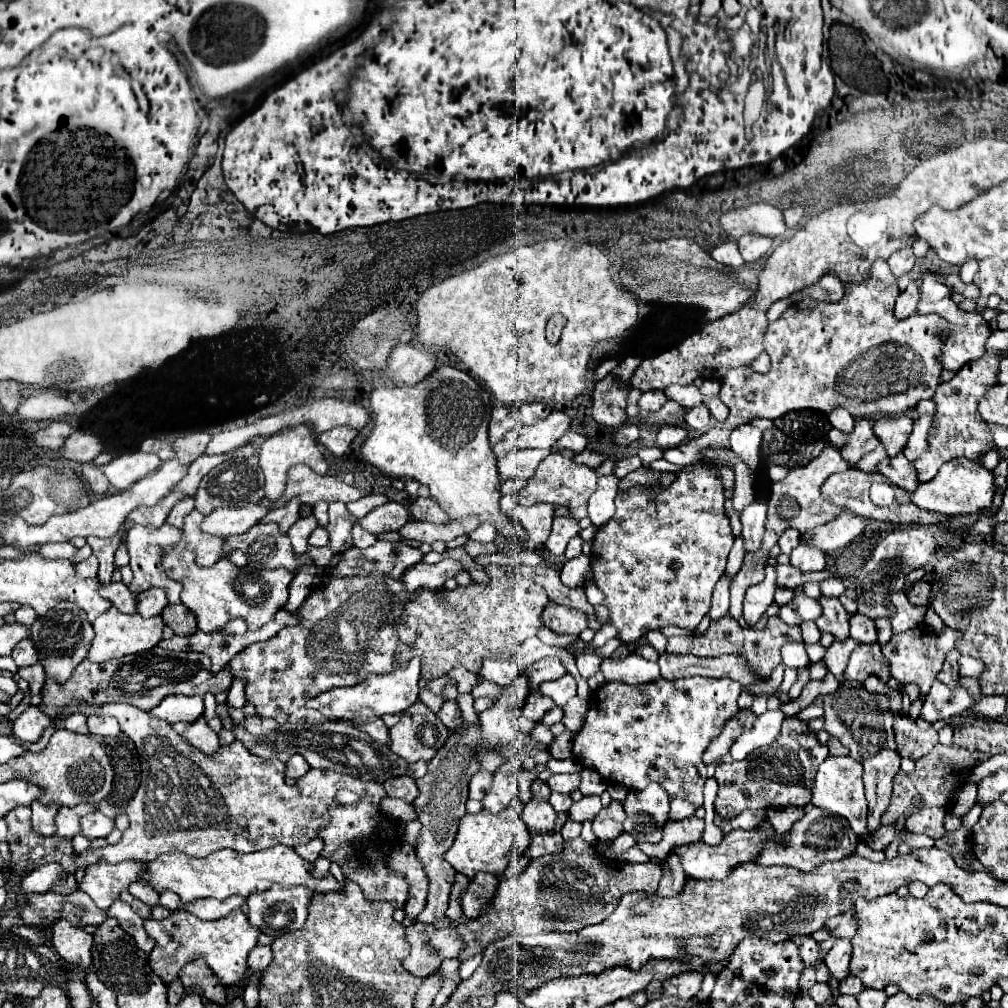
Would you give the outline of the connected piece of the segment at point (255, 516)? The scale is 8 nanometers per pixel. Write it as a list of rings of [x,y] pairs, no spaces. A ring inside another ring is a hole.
[[[245,504],[237,508],[217,508],[211,512],[211,516],[205,516],[205,522],[201,528],[213,536],[233,536],[243,534],[251,526],[255,526],[261,518],[267,516],[271,508],[263,504]]]

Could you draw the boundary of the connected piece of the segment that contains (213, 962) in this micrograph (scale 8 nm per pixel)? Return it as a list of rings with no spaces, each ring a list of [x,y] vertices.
[[[175,910],[165,920],[147,920],[145,930],[147,936],[155,940],[155,948],[151,950],[149,962],[153,964],[153,970],[159,972],[165,984],[173,982],[185,964],[203,958],[225,988],[239,986],[247,980],[249,976],[247,958],[249,952],[257,946],[257,938],[261,934],[259,928],[249,924],[247,916],[241,910],[233,910],[229,916],[213,922],[201,920],[185,910]]]

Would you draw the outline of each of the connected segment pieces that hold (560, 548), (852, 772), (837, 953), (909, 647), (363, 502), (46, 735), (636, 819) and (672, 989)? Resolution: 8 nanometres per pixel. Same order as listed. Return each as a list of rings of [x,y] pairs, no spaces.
[[[557,516],[553,520],[553,526],[551,526],[551,534],[545,542],[545,548],[549,552],[553,552],[555,556],[561,556],[569,544],[569,540],[573,536],[577,536],[581,532],[579,524],[573,520],[573,518],[565,518],[565,516]]]
[[[829,754],[829,758],[817,770],[817,776],[815,776],[815,782],[811,788],[811,804],[825,812],[845,816],[849,820],[849,826],[853,828],[855,836],[859,840],[865,840],[869,830],[865,824],[867,822],[867,800],[863,794],[861,772],[863,772],[861,762],[857,762],[853,758],[837,758],[837,756]]]
[[[841,938],[835,942],[835,946],[825,954],[825,964],[835,978],[845,978],[849,974],[849,960],[851,960],[853,944],[849,938]]]
[[[915,628],[915,630],[907,630],[903,634],[895,634],[885,646],[883,646],[883,656],[889,660],[889,670],[891,676],[897,682],[903,684],[917,684],[921,694],[927,694],[937,672],[943,666],[945,656],[955,648],[955,640],[957,640],[957,632],[953,630],[943,630],[941,634],[935,634],[933,630],[927,628]]]
[[[367,494],[367,496],[363,496],[363,498],[357,500],[357,502],[349,502],[347,508],[349,508],[349,512],[351,512],[355,518],[363,518],[363,516],[367,516],[373,508],[383,506],[385,502],[389,502],[389,500],[387,500],[387,496],[383,496],[383,494]]]
[[[50,725],[49,727],[47,727],[45,729],[43,735],[41,736],[41,738],[36,743],[23,742],[19,739],[15,738],[12,730],[9,731],[7,736],[9,738],[11,738],[12,740],[15,740],[15,742],[17,742],[17,744],[23,744],[23,746],[25,746],[29,751],[39,752],[39,751],[43,750],[45,748],[45,746],[47,746],[51,736],[55,732],[55,730],[56,730],[56,728],[53,725]]]
[[[649,784],[641,792],[629,792],[623,802],[627,820],[623,824],[637,842],[659,842],[669,818],[669,798],[659,784]]]
[[[687,972],[681,976],[673,976],[671,980],[665,980],[665,996],[681,996],[681,998],[693,998],[703,984],[701,972]]]

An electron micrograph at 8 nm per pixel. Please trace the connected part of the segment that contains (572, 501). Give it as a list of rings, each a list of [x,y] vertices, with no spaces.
[[[551,452],[539,466],[535,476],[527,482],[527,486],[523,490],[519,490],[515,494],[515,500],[523,506],[535,504],[535,502],[551,502],[551,504],[563,504],[575,520],[581,520],[587,516],[587,500],[589,496],[595,492],[595,482],[597,482],[597,474],[593,468],[573,462],[565,456],[561,456],[561,452]]]

